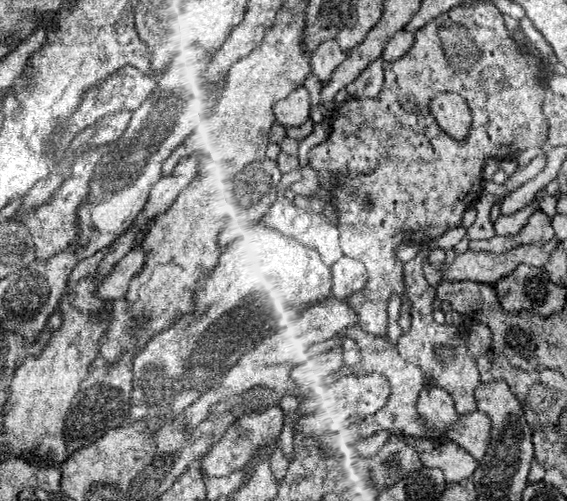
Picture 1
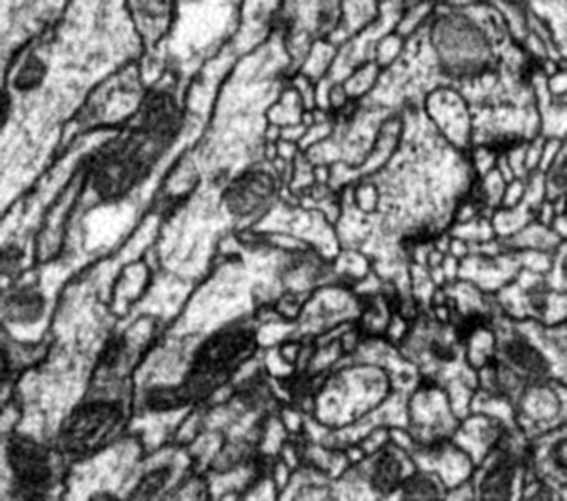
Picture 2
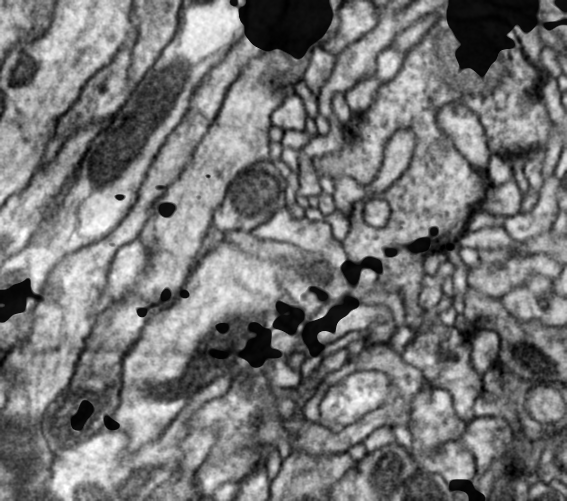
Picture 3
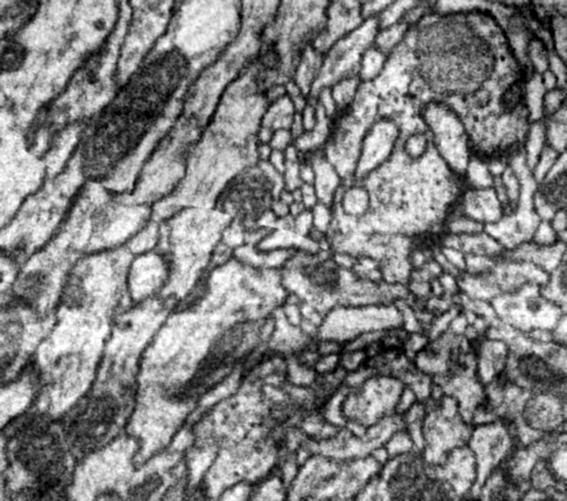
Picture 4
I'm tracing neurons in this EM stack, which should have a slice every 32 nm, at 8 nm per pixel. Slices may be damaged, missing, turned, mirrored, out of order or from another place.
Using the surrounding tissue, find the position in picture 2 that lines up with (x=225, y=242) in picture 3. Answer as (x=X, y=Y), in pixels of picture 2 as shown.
(x=229, y=262)

